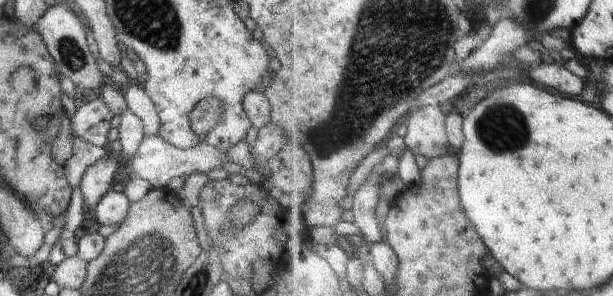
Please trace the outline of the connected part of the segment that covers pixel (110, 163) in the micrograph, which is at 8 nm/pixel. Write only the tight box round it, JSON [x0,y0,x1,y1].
[79,154,122,209]

